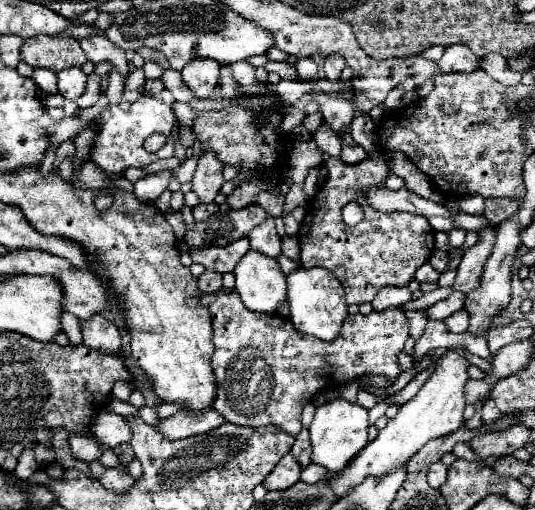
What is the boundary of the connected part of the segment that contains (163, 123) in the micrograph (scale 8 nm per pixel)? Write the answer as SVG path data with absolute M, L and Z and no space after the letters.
M111 68L109 72L109 80L107 80L107 98L109 98L109 106L105 112L99 114L97 120L93 120L93 124L97 126L99 134L93 142L93 148L91 148L91 160L103 168L105 172L109 174L121 174L123 170L131 168L131 166L137 166L137 168L143 168L159 158L171 158L175 154L175 146L171 140L167 140L167 144L163 148L159 148L157 152L147 152L143 148L143 142L159 132L159 134L169 134L171 132L171 124L175 122L175 116L173 116L173 110L171 106L167 106L163 100L155 98L155 96L141 96L139 100L135 100L129 108L129 112L121 110L117 104L119 104L119 96L121 96L121 74L117 68Z

